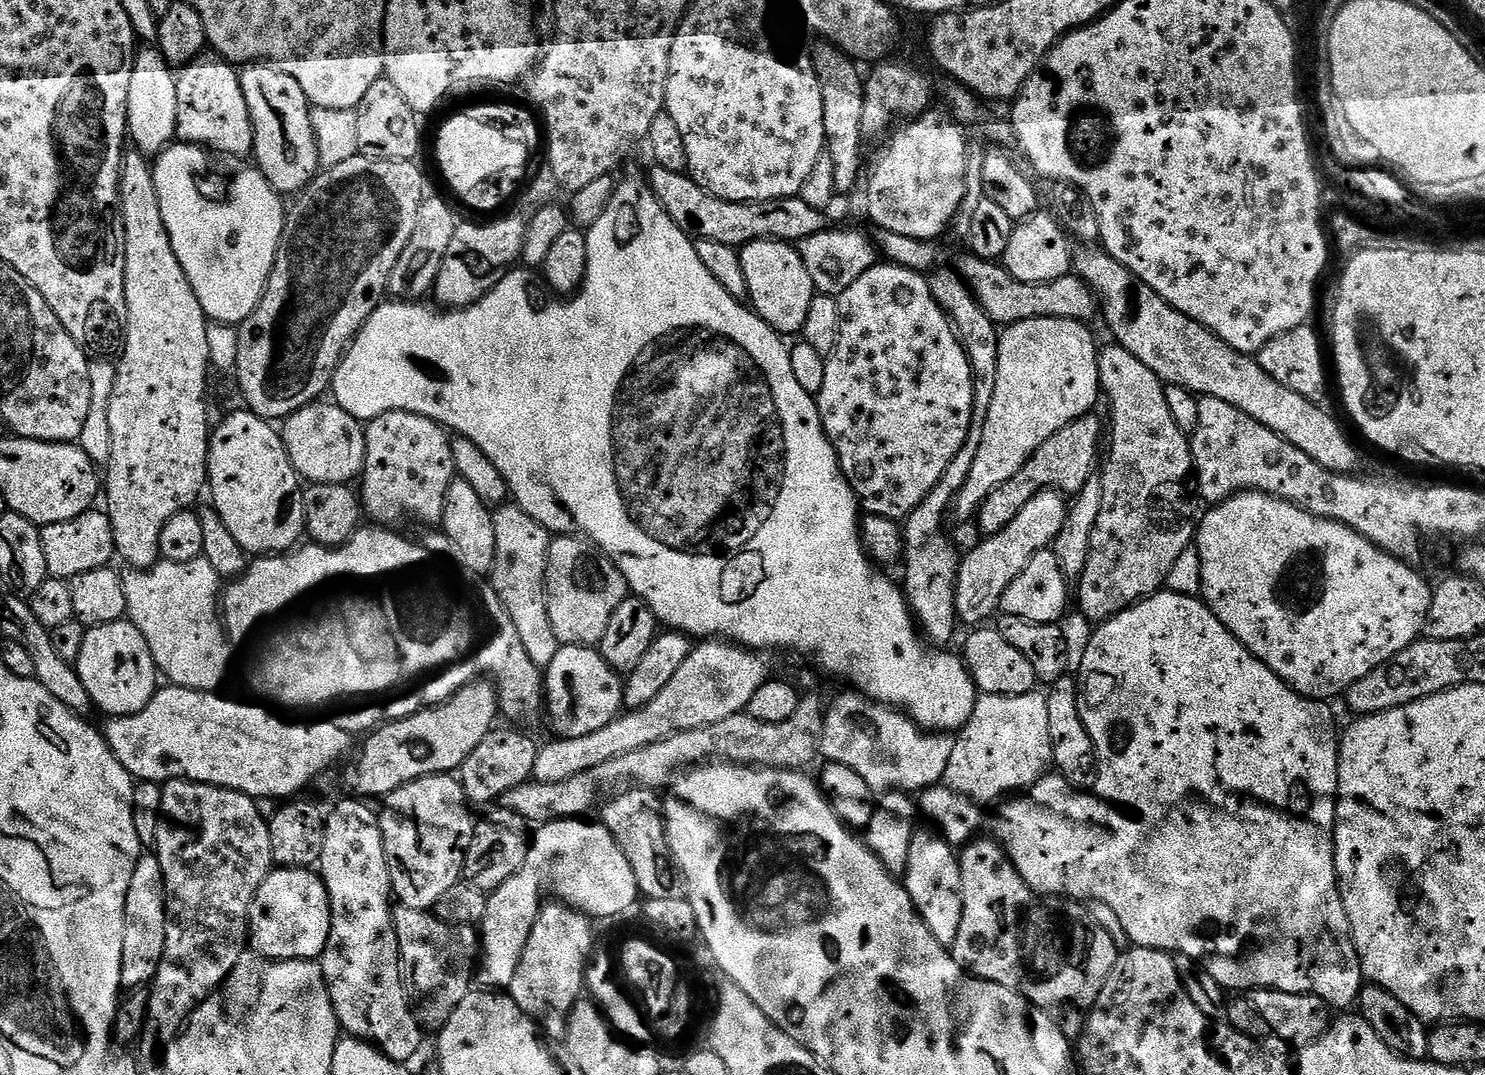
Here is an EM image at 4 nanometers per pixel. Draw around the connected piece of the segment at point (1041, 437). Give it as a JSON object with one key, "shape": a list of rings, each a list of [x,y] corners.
{"shape":[[[1034,318],[1026,322],[1018,322],[1017,324],[1007,325],[1000,332],[1000,345],[998,346],[998,370],[996,371],[996,385],[994,386],[994,402],[990,406],[990,414],[986,414],[986,422],[982,430],[982,446],[978,446],[978,454],[974,458],[974,466],[970,466],[970,478],[966,478],[966,482],[960,487],[960,492],[956,495],[956,503],[954,505],[954,516],[960,520],[968,520],[977,515],[980,510],[980,504],[990,493],[997,488],[1002,482],[1006,482],[1010,478],[1014,478],[1014,474],[1018,474],[1018,470],[1022,470],[1025,462],[1036,453],[1036,448],[1042,446],[1042,442],[1046,442],[1046,438],[1050,438],[1058,430],[1062,430],[1070,422],[1074,422],[1078,418],[1089,415],[1093,411],[1092,408],[1102,396],[1100,387],[1100,367],[1098,366],[1098,343],[1092,337],[1092,332],[1087,323],[1079,320],[1067,320],[1066,318]]]}

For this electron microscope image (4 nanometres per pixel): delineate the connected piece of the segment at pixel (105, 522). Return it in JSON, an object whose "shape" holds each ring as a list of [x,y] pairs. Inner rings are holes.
{"shape":[[[89,510],[78,514],[78,518],[70,518],[57,524],[45,524],[40,528],[42,554],[46,554],[46,570],[51,579],[71,582],[78,574],[86,574],[86,570],[109,567],[117,559],[114,526],[110,526],[107,511],[96,511]]]}

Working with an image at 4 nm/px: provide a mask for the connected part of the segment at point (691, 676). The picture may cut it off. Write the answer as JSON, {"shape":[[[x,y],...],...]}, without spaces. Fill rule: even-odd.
{"shape":[[[708,638],[697,643],[692,652],[675,672],[674,678],[656,697],[650,698],[646,706],[633,708],[616,717],[602,730],[594,730],[594,734],[582,734],[582,738],[552,738],[549,744],[540,744],[540,752],[534,758],[533,777],[538,782],[566,782],[566,778],[574,778],[574,774],[588,772],[592,768],[602,766],[602,762],[610,762],[610,758],[622,758],[622,754],[630,754],[634,750],[642,750],[642,746],[650,746],[654,742],[662,742],[676,732],[694,730],[702,726],[710,726],[714,722],[722,722],[722,718],[730,718],[745,711],[754,698],[754,690],[770,679],[768,664],[761,653],[756,650],[741,648],[739,644],[725,642],[719,638]]]}

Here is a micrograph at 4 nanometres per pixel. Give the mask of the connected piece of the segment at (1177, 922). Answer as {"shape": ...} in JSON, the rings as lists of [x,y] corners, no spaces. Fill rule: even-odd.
{"shape":[[[1161,590],[1154,596],[1147,596],[1145,600],[1138,601],[1126,611],[1119,612],[1117,616],[1112,616],[1103,621],[1097,628],[1100,629],[1089,638],[1088,645],[1084,648],[1084,657],[1080,660],[1080,672],[1078,671],[1078,683],[1080,685],[1078,706],[1082,714],[1082,722],[1096,747],[1096,763],[1098,765],[1098,775],[1094,785],[1096,796],[1084,796],[1088,794],[1060,796],[1060,788],[1056,785],[1057,777],[1052,774],[1045,775],[1037,784],[1027,789],[1026,794],[1013,795],[999,805],[999,808],[1001,807],[1000,816],[996,816],[992,820],[993,833],[991,832],[991,835],[1004,847],[1004,852],[1010,858],[1010,862],[1016,867],[1018,874],[1026,882],[1026,886],[1032,888],[1032,891],[1040,893],[1041,896],[1062,896],[1077,902],[1089,900],[1106,902],[1106,906],[1113,908],[1114,914],[1118,914],[1118,919],[1122,921],[1122,930],[1126,930],[1129,945],[1138,948],[1157,948],[1169,954],[1194,958],[1203,968],[1210,970],[1210,974],[1214,974],[1216,981],[1226,990],[1232,990],[1232,988],[1240,988],[1236,990],[1273,988],[1279,992],[1293,992],[1294,994],[1305,992],[1311,996],[1322,998],[1333,1010],[1351,1009],[1348,1007],[1351,1004],[1353,1007],[1359,1001],[1360,990],[1366,981],[1364,972],[1360,968],[1356,944],[1352,941],[1350,922],[1346,918],[1346,910],[1336,882],[1336,791],[1338,790],[1340,742],[1338,728],[1336,732],[1336,720],[1332,717],[1331,710],[1328,709],[1331,707],[1323,700],[1309,700],[1306,696],[1300,696],[1290,685],[1282,683],[1257,656],[1250,654],[1250,650],[1246,650],[1246,646],[1242,646],[1242,642],[1238,642],[1238,638],[1234,638],[1234,634],[1230,634],[1230,630],[1226,630],[1226,626],[1222,626],[1222,622],[1209,610],[1203,599],[1195,596],[1183,596],[1177,592]]]}

